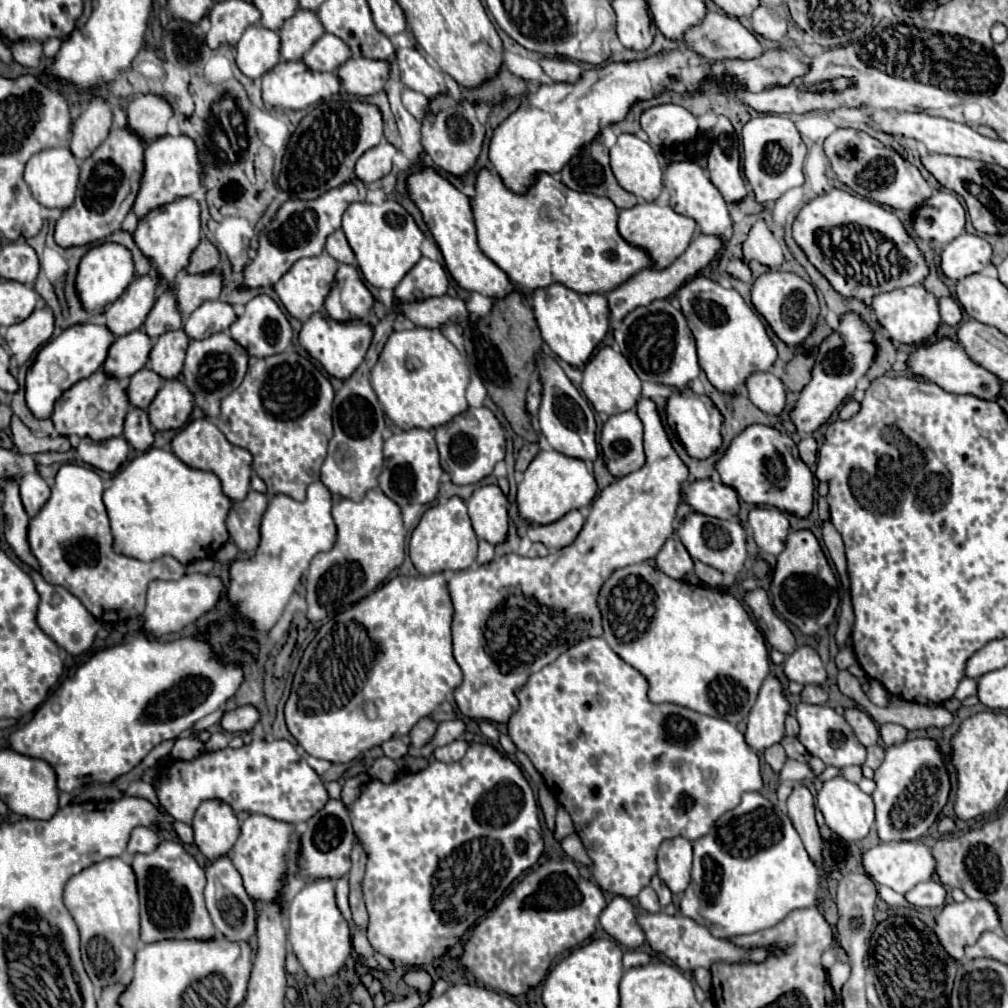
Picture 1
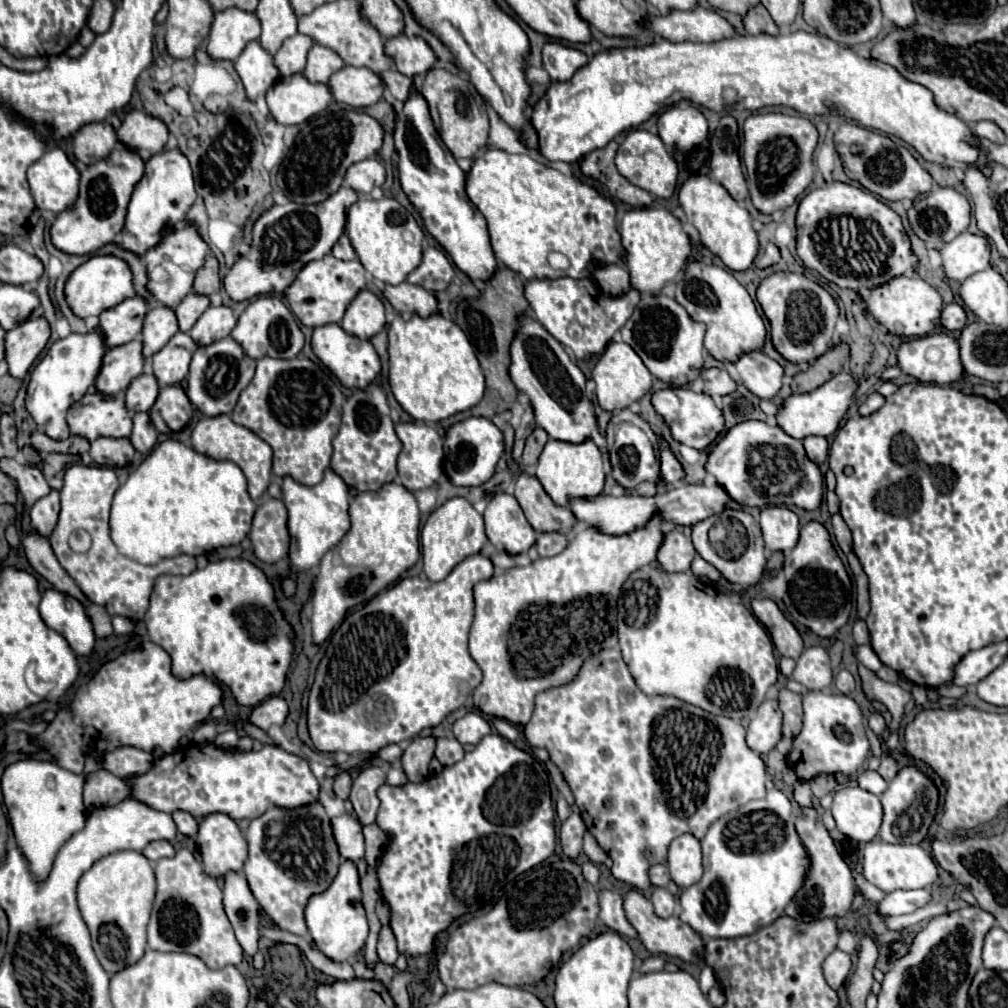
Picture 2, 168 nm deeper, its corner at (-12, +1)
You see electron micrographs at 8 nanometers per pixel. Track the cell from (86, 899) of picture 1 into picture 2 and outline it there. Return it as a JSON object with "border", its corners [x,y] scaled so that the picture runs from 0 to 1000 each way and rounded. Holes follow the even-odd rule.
{"border":[[[125,843],[99,851],[77,875],[77,899],[89,923],[95,950],[107,966],[137,954],[145,942],[145,917],[155,885],[149,853],[141,845]]]}

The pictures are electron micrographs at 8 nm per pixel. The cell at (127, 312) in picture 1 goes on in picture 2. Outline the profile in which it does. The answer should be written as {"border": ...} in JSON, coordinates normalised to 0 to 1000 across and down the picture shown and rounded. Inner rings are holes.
{"border":[[[137,294],[101,310],[95,327],[103,335],[105,347],[135,337],[141,329],[141,317],[145,310],[145,300]]]}

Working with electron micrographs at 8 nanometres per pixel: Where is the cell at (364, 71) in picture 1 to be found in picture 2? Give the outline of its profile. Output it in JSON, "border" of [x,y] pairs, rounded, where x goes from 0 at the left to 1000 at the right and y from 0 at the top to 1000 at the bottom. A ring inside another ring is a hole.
{"border":[[[343,65],[325,79],[325,87],[333,101],[341,101],[351,107],[363,107],[377,99],[381,87],[375,73],[365,67]]]}

